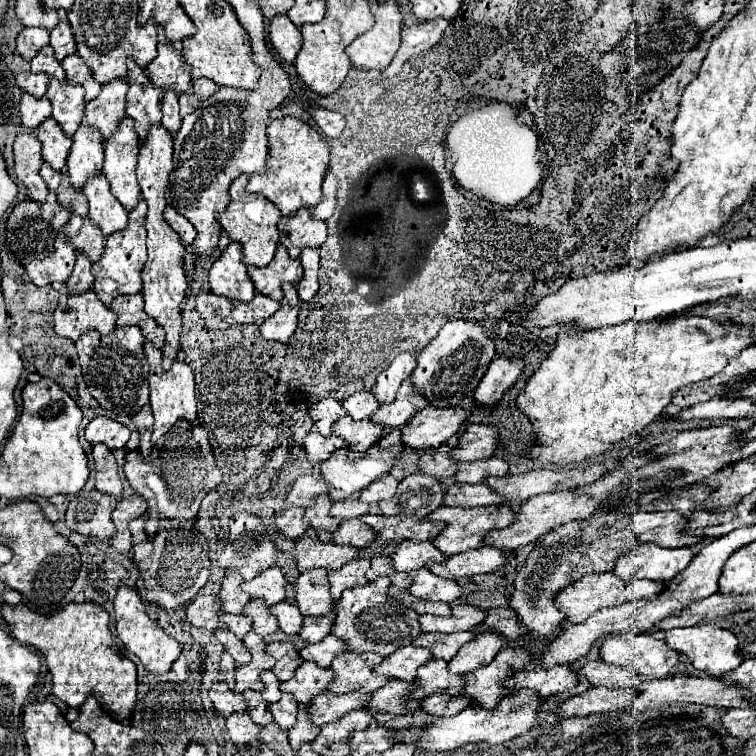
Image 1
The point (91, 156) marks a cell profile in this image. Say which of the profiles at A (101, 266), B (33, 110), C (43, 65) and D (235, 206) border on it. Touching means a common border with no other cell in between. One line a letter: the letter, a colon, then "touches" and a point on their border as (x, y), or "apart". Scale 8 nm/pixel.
A: apart
B: apart
C: apart
D: apart

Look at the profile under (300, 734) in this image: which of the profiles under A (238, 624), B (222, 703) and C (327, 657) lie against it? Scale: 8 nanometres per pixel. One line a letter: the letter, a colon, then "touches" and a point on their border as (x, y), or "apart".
A: apart
B: apart
C: apart

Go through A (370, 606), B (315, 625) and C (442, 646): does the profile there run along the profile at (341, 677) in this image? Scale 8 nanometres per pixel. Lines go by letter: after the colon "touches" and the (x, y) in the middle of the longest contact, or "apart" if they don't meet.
A: touches (366, 652)
B: apart
C: apart

